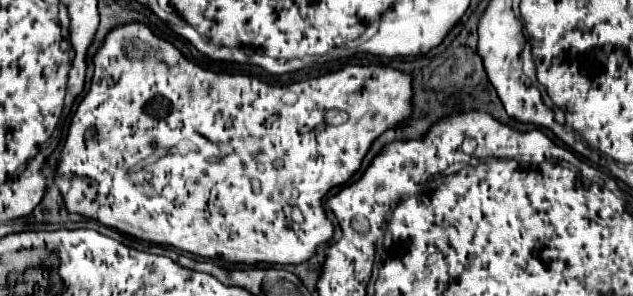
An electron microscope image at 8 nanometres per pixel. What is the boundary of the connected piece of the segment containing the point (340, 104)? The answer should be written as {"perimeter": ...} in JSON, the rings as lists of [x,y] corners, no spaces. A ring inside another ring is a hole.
{"perimeter":[[[127,24],[115,28],[111,34],[107,34],[103,48],[93,58],[95,64],[95,76],[91,80],[91,88],[87,96],[81,100],[69,128],[69,136],[65,142],[65,148],[61,152],[59,168],[55,174],[55,182],[63,194],[65,206],[69,212],[81,214],[85,218],[99,220],[101,224],[115,228],[119,232],[125,232],[130,236],[145,242],[163,244],[179,250],[185,250],[189,254],[201,256],[201,258],[221,258],[227,262],[243,262],[243,264],[257,264],[257,262],[269,262],[269,264],[301,264],[309,260],[315,254],[315,248],[321,242],[327,242],[333,236],[333,224],[323,212],[321,198],[333,188],[345,184],[355,170],[361,166],[361,158],[367,154],[371,142],[383,134],[387,128],[395,128],[399,122],[407,120],[411,116],[411,76],[403,74],[399,70],[387,68],[387,66],[353,66],[347,64],[345,68],[337,72],[329,72],[319,78],[309,78],[291,86],[267,86],[259,82],[253,76],[233,76],[233,74],[219,74],[203,70],[189,60],[183,58],[183,54],[169,44],[163,38],[157,38],[147,26],[143,24]],[[331,108],[341,108],[349,112],[349,120],[341,126],[329,126],[323,122],[323,116]],[[299,208],[303,214],[303,222],[297,224],[291,218],[291,210]]]}

